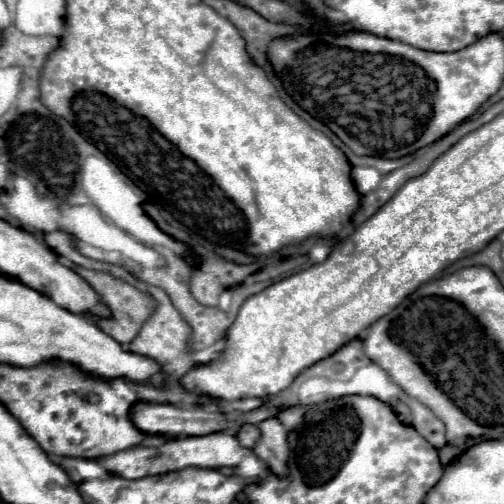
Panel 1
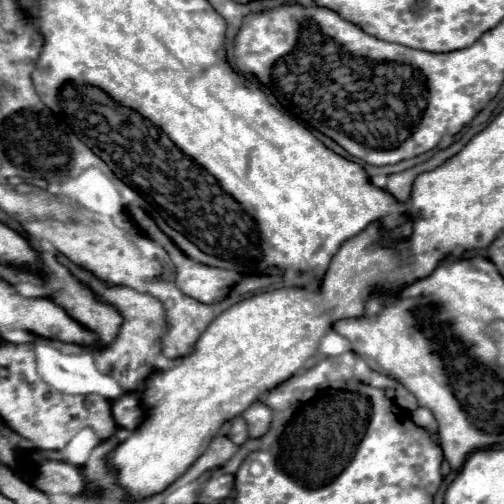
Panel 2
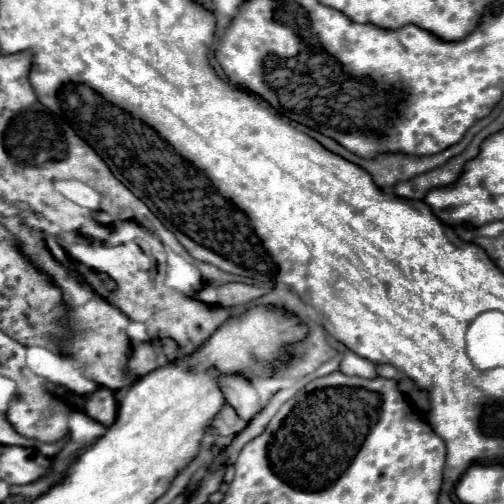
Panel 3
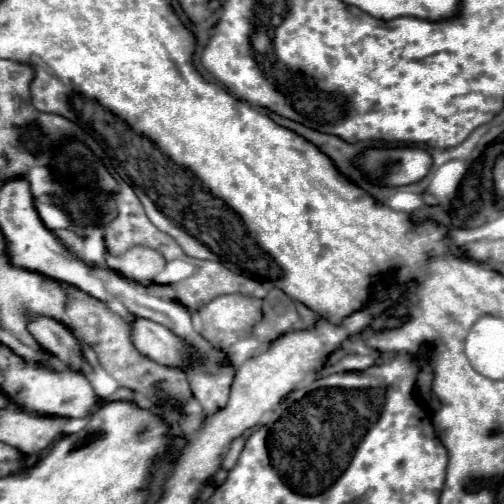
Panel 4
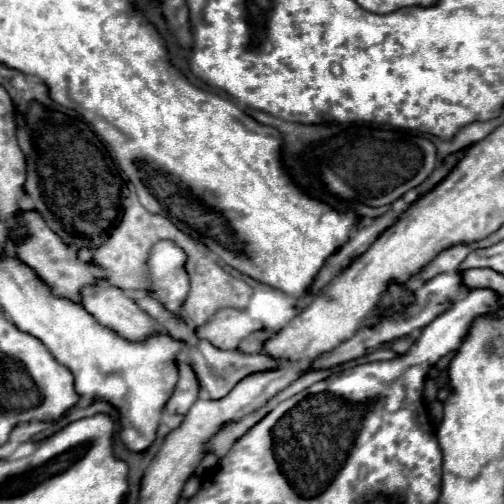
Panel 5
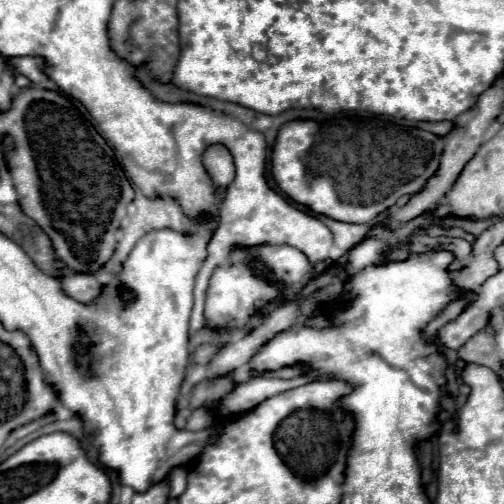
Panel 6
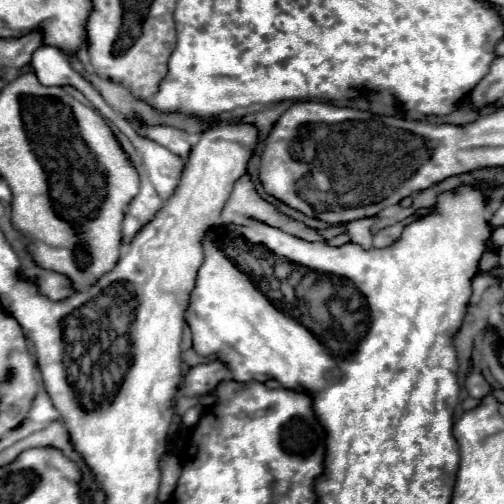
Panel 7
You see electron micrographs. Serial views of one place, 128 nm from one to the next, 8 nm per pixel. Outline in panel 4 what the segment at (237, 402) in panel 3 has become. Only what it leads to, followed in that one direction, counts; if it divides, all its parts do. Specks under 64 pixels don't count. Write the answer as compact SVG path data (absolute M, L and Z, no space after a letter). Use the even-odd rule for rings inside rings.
M134 316L134 320L130 322L130 340L142 356L160 364L172 364L182 368L180 338L172 336L172 332L168 332L168 328L164 328L162 324Z

